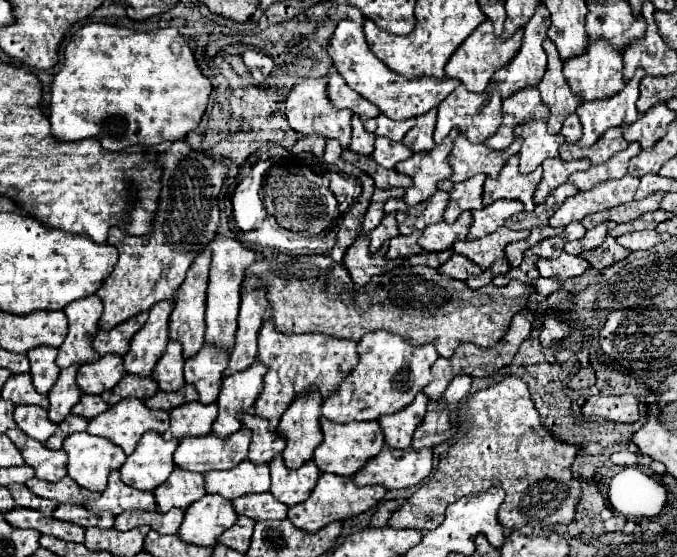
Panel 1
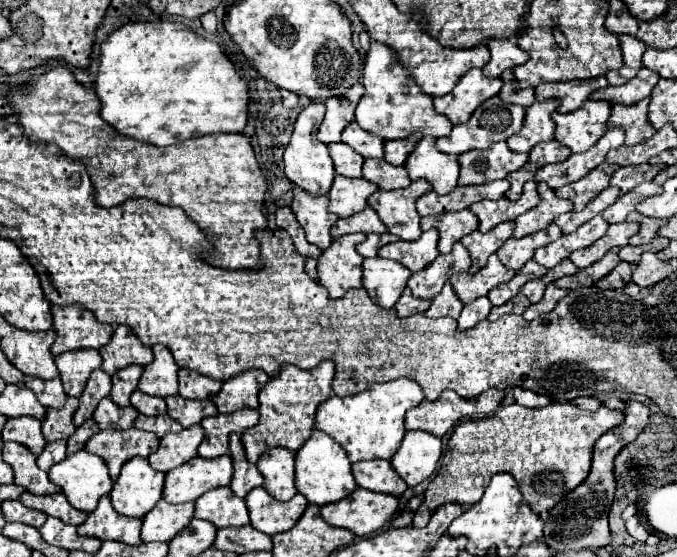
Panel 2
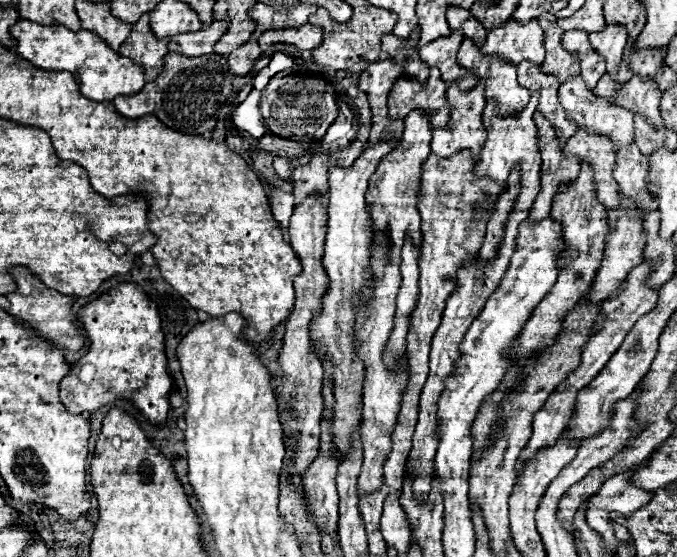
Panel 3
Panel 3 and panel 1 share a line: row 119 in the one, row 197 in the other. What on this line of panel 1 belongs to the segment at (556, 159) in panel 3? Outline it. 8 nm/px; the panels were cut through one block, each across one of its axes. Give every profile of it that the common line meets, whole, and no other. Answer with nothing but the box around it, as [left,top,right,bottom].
[534,158,590,204]

